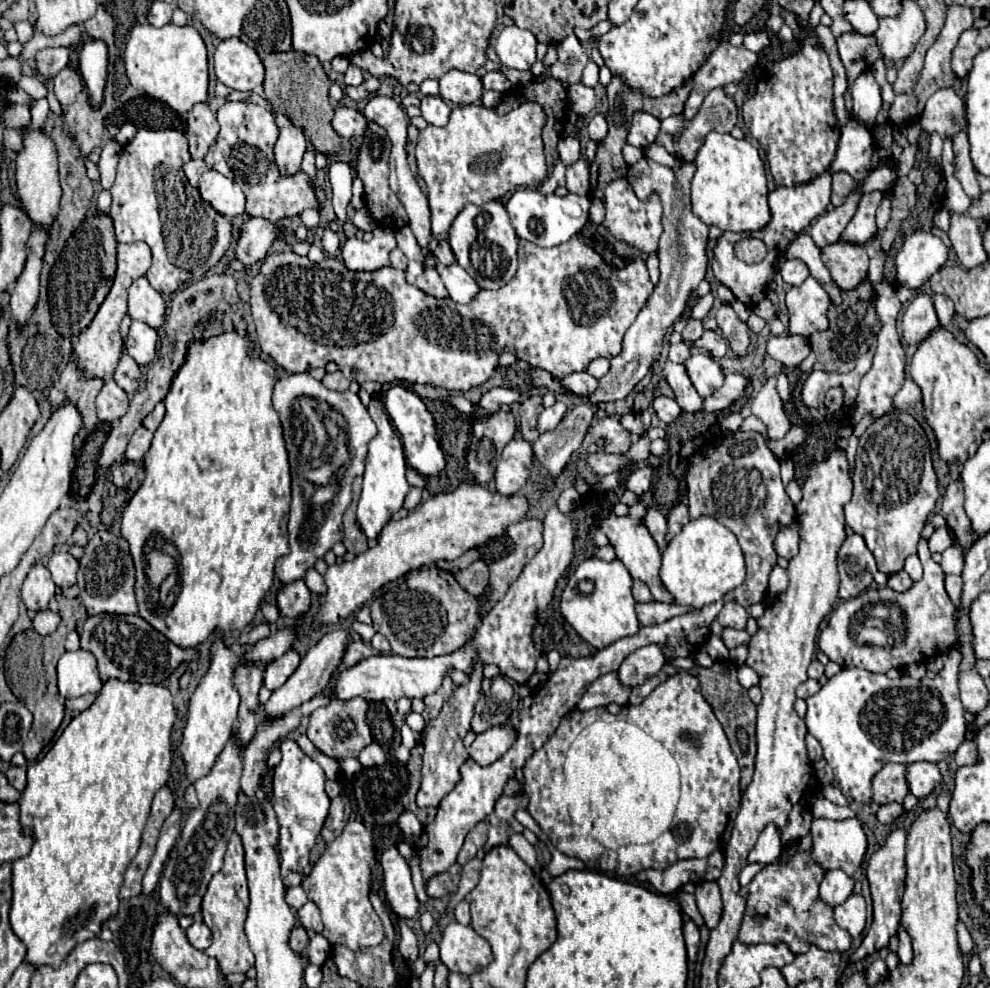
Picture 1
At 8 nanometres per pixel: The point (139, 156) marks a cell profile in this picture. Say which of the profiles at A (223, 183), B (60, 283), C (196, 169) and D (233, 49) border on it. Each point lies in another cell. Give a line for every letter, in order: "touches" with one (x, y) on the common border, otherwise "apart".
A: touches (219, 213)
B: touches (113, 227)
C: touches (184, 164)
D: apart

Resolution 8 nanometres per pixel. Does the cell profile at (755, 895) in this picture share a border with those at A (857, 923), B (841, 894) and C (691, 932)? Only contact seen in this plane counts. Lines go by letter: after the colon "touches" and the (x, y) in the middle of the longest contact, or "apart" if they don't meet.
A: touches (840, 926)
B: touches (820, 897)
C: apart

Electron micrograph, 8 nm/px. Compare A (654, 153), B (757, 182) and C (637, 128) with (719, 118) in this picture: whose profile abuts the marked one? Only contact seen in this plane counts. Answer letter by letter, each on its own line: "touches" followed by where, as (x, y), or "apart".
A: touches (668, 151)
B: touches (706, 135)
C: touches (658, 130)

